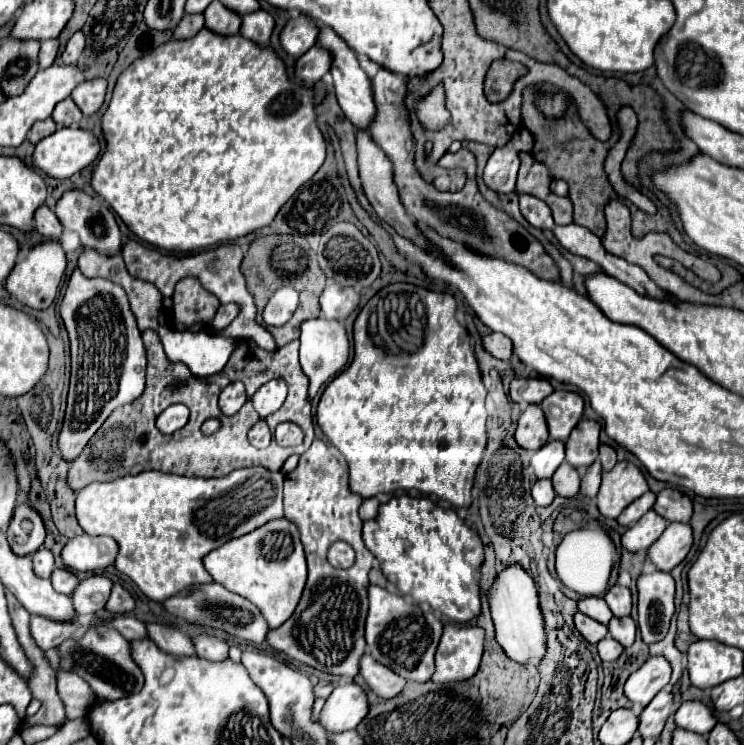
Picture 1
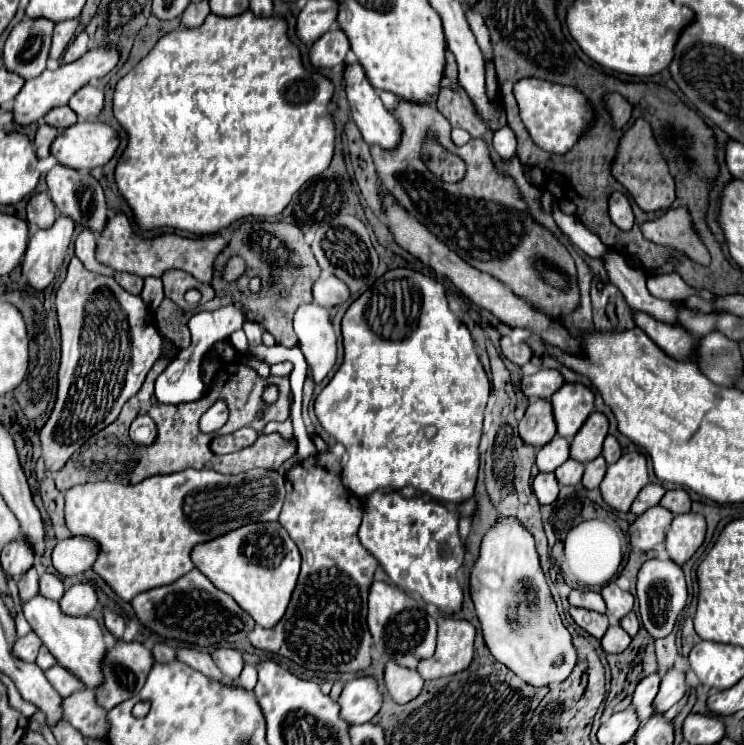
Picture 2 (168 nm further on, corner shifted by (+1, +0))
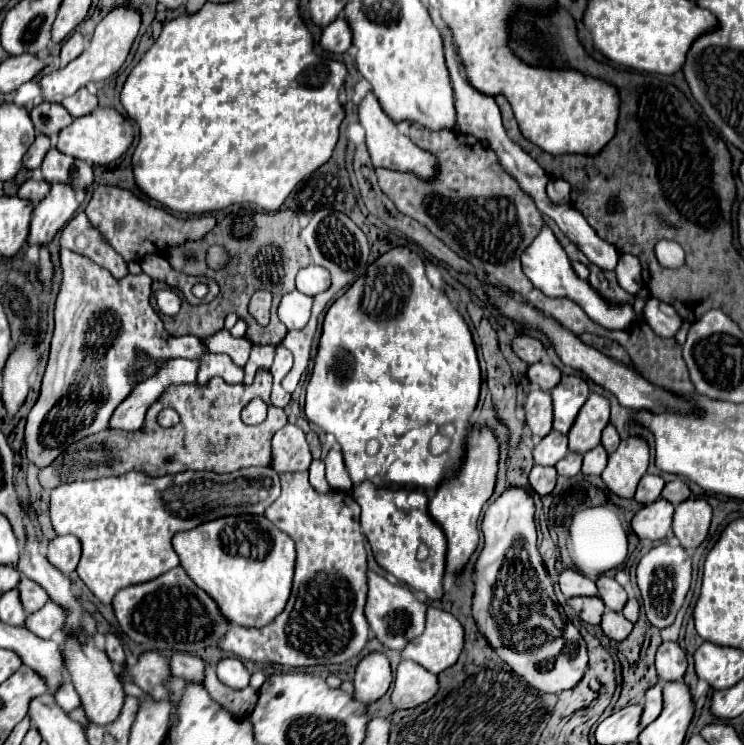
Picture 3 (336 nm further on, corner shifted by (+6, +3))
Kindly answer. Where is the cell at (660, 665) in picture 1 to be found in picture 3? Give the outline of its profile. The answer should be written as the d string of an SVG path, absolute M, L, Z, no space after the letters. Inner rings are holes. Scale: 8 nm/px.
M656 684L646 692L646 702L644 702L644 714L642 714L642 726L652 724L662 712L662 686Z

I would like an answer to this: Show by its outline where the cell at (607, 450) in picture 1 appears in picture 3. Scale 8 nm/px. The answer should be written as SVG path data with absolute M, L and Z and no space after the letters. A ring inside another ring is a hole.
M608 424L608 426L604 428L604 432L602 432L602 446L606 448L608 454L612 454L612 452L618 448L618 444L620 444L618 432L616 432L616 428L614 428L612 424Z

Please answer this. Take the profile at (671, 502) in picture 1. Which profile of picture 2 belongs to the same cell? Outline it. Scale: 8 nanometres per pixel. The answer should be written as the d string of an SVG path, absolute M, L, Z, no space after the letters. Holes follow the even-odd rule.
M671 489L671 491L667 491L659 505L669 509L673 515L681 515L681 513L689 513L691 511L691 499L689 499L685 489Z

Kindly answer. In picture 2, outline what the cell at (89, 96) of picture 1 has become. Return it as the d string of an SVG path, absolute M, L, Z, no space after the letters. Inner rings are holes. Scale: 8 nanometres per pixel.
M85 85L77 91L77 95L73 95L73 99L69 101L69 107L79 115L79 119L89 121L95 119L101 109L103 109L103 91L93 87L93 85Z

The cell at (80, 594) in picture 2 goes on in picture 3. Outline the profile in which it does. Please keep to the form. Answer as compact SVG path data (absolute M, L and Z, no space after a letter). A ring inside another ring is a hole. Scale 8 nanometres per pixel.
M48 602L44 608L40 608L38 612L30 614L24 622L24 628L30 630L32 634L36 634L38 638L52 638L54 632L58 632L64 626L64 608L60 608L58 604Z

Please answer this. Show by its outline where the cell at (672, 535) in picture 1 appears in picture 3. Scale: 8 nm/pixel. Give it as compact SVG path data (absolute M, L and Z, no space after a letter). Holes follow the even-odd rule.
M688 498L676 506L674 522L672 522L674 536L688 552L692 552L708 536L710 520L712 520L710 504L702 498L696 498L696 500Z

